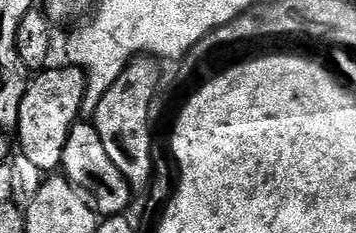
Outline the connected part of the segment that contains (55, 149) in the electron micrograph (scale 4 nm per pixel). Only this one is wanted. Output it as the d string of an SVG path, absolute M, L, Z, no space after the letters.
M74 66L48 67L30 81L21 102L21 118L17 129L17 148L29 158L40 173L51 174L63 163L65 142L69 142L71 128L80 119L82 99L85 98L87 75Z

